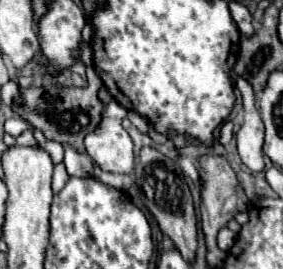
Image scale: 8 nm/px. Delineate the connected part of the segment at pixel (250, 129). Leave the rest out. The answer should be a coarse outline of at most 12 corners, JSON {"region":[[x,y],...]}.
{"region":[[237,77],[245,121],[237,133],[241,161],[263,171],[263,121],[253,85]]}

